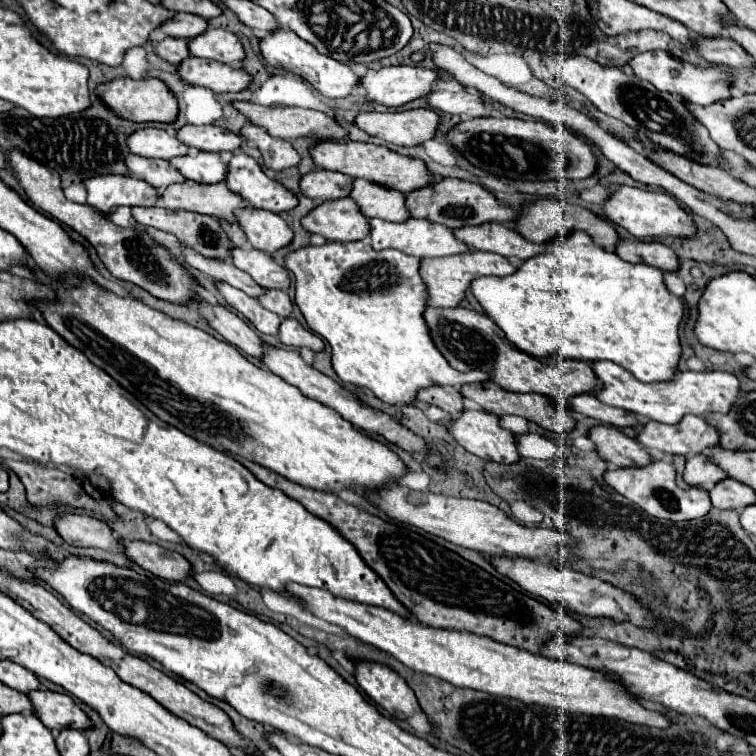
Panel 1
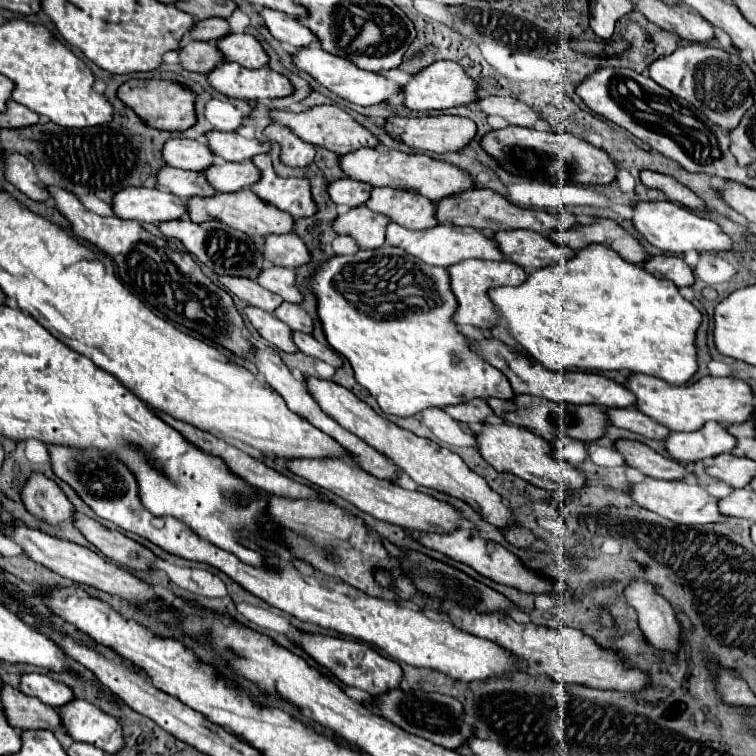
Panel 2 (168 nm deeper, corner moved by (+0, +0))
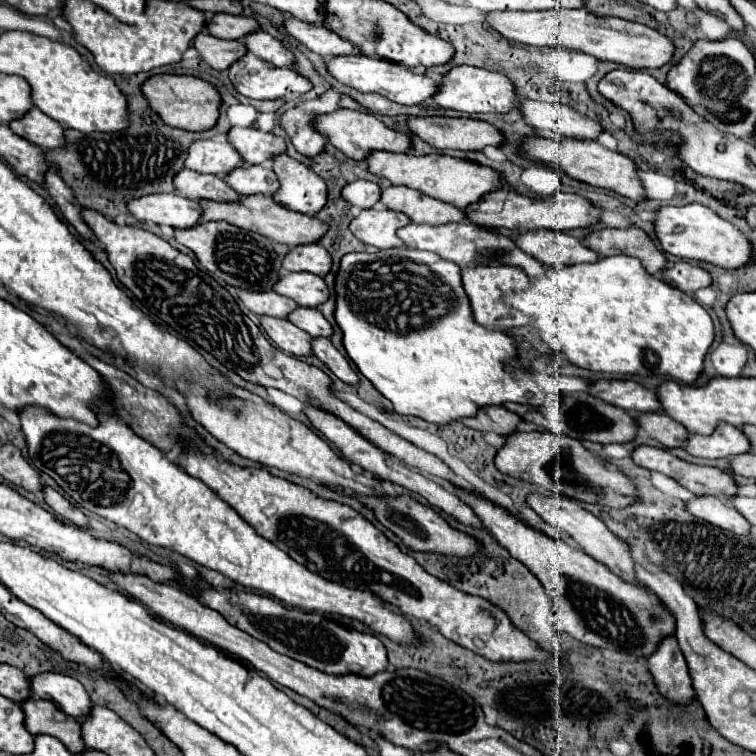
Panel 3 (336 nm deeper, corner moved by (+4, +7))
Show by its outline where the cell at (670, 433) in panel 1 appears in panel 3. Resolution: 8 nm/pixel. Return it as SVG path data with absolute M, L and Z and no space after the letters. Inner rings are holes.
M720 423L712 435L688 435L684 449L694 457L732 457L738 453L748 453L748 439L738 427Z

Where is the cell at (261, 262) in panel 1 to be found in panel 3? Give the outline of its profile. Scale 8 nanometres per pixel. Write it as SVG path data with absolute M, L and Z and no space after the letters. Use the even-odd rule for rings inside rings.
M308 271L286 273L274 283L272 289L280 295L294 299L300 307L316 307L328 299L324 279Z

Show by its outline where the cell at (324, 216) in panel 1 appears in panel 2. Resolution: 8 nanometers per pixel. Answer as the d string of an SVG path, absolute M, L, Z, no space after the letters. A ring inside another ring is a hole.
M358 206L352 208L348 214L338 216L332 228L338 234L352 236L358 242L358 246L364 250L364 248L380 248L384 244L388 224L390 224L388 216L376 214L366 206Z

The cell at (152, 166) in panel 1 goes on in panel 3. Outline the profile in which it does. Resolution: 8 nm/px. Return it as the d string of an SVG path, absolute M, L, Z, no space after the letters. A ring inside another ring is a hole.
M182 169L174 175L174 187L182 197L192 201L210 199L210 201L236 201L240 195L232 191L222 177L204 175L190 169Z

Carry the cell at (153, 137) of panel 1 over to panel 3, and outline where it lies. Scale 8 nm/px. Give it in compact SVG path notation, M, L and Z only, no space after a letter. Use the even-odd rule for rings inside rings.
M194 141L188 147L188 157L184 167L198 173L214 173L226 177L234 167L240 165L240 155L230 147L230 143L216 141Z

